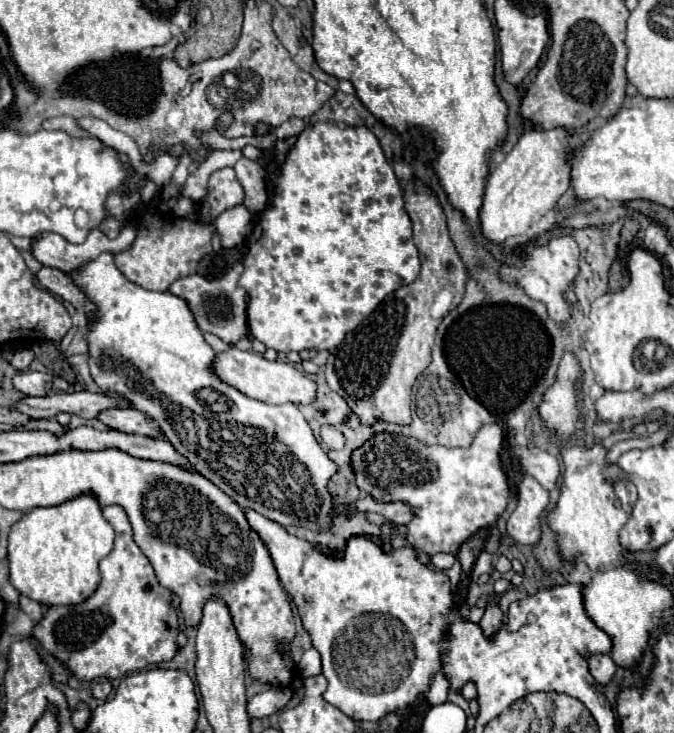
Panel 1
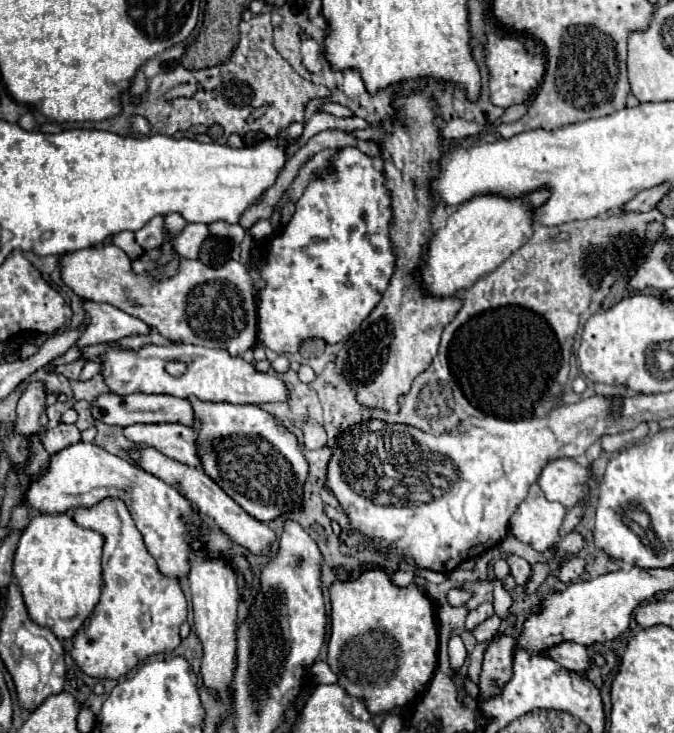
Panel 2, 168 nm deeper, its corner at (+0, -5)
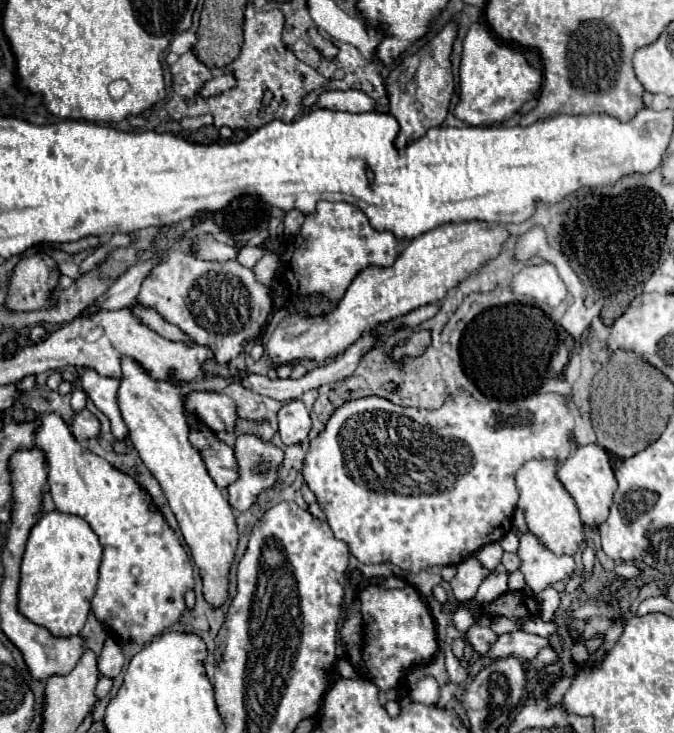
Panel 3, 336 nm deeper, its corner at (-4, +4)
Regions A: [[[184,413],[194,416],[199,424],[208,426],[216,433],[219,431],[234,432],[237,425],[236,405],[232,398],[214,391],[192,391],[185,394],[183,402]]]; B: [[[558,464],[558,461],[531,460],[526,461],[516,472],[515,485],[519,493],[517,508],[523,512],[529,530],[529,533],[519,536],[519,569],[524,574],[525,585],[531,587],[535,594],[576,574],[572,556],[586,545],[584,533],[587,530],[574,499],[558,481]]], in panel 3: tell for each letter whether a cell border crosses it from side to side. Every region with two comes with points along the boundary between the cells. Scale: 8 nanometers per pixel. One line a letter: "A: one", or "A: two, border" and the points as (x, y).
A: one
B: two, border (529, 532), (556, 555), (568, 554), (571, 556)

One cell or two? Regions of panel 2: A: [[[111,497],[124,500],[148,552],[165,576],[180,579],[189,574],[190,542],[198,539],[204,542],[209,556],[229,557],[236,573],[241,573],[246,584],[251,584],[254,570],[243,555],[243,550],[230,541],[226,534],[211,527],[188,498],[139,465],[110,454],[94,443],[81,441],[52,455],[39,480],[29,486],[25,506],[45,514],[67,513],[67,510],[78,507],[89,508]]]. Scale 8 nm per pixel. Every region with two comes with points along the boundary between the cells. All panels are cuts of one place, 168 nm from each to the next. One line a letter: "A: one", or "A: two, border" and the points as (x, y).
A: one

